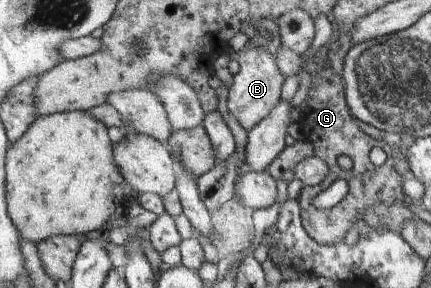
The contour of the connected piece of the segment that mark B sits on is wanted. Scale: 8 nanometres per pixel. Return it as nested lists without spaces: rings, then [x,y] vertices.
[[[264,47],[242,48],[234,55],[238,62],[238,73],[232,77],[232,85],[228,88],[226,108],[235,118],[240,127],[248,132],[260,119],[274,109],[280,100],[280,89],[283,75],[278,69],[274,57]]]

